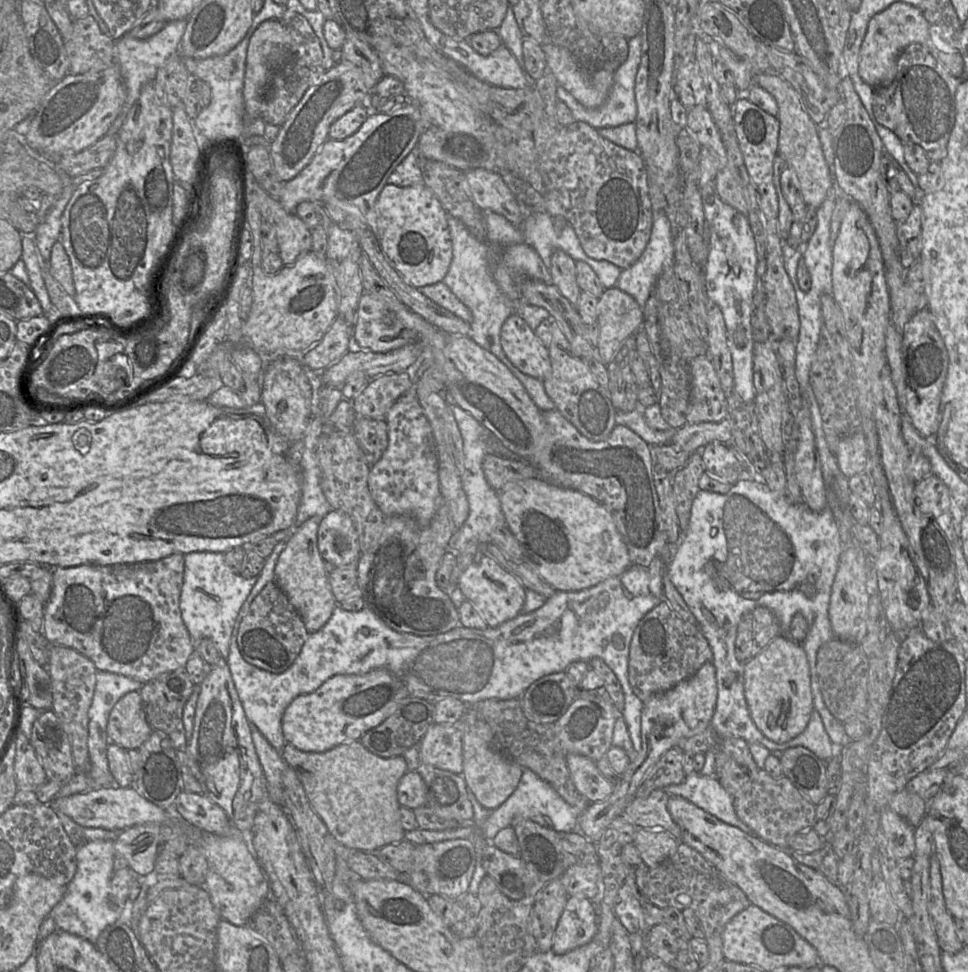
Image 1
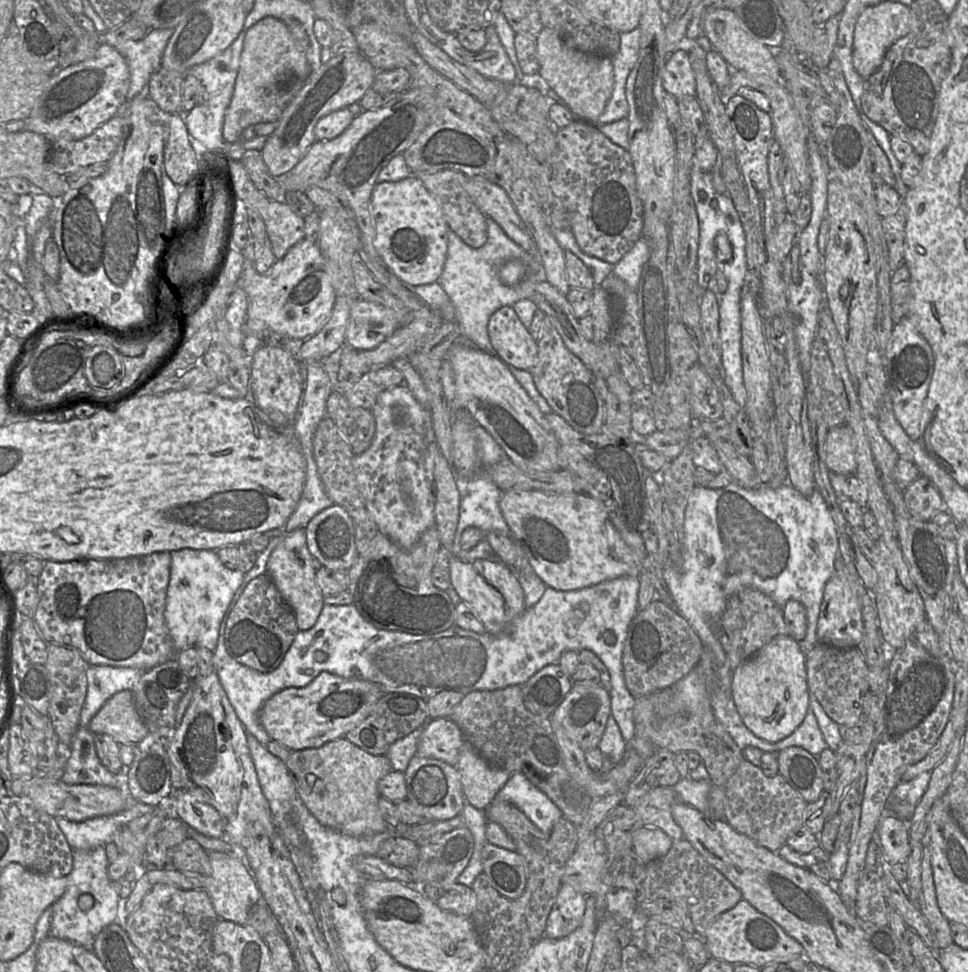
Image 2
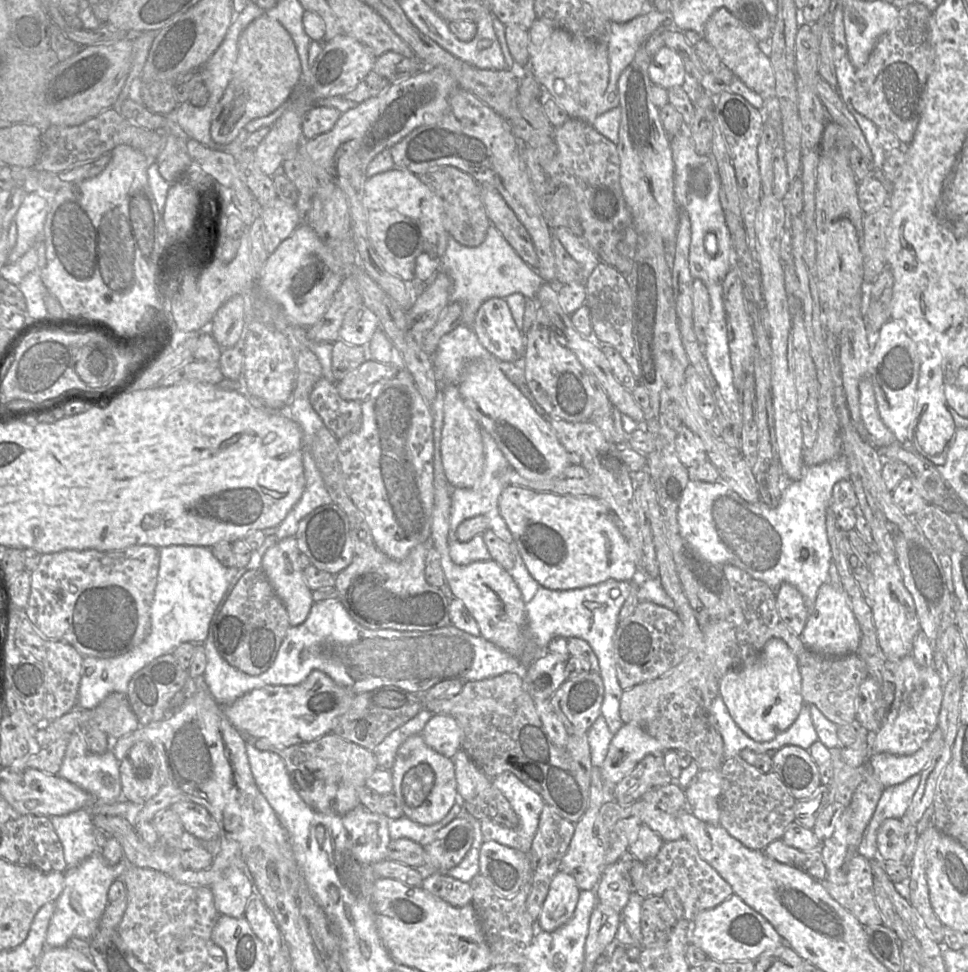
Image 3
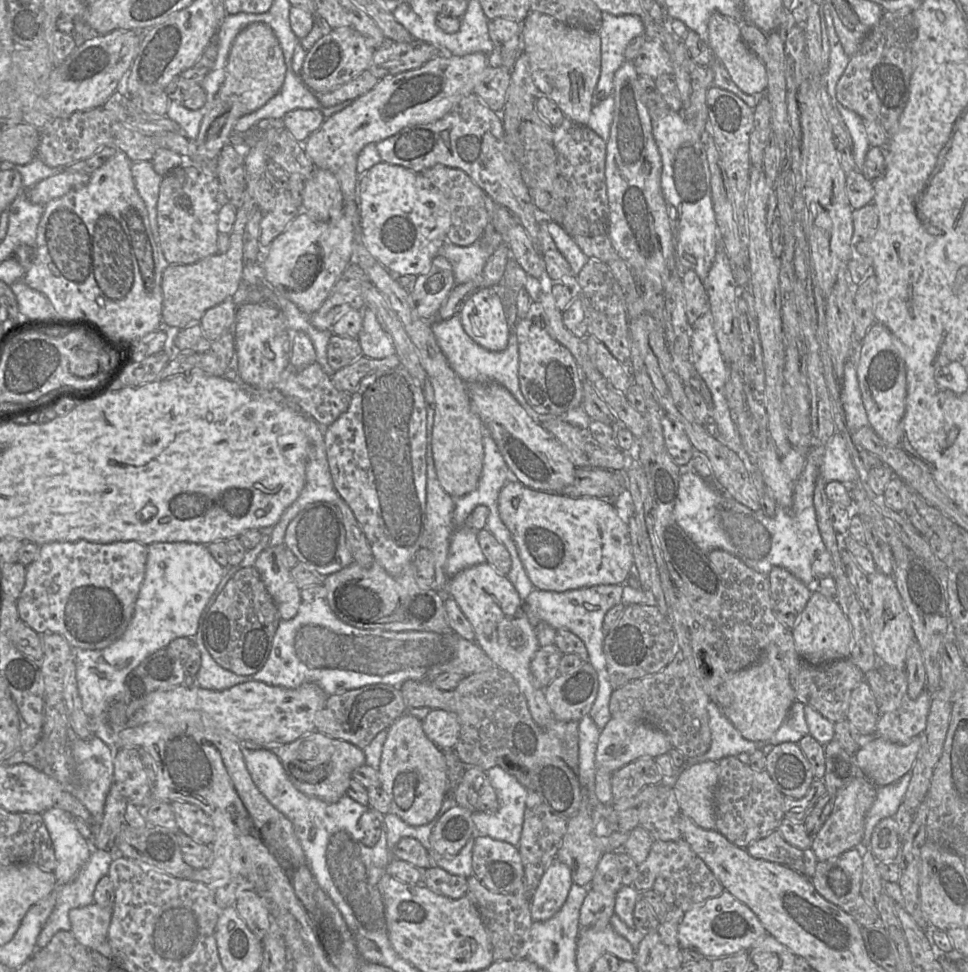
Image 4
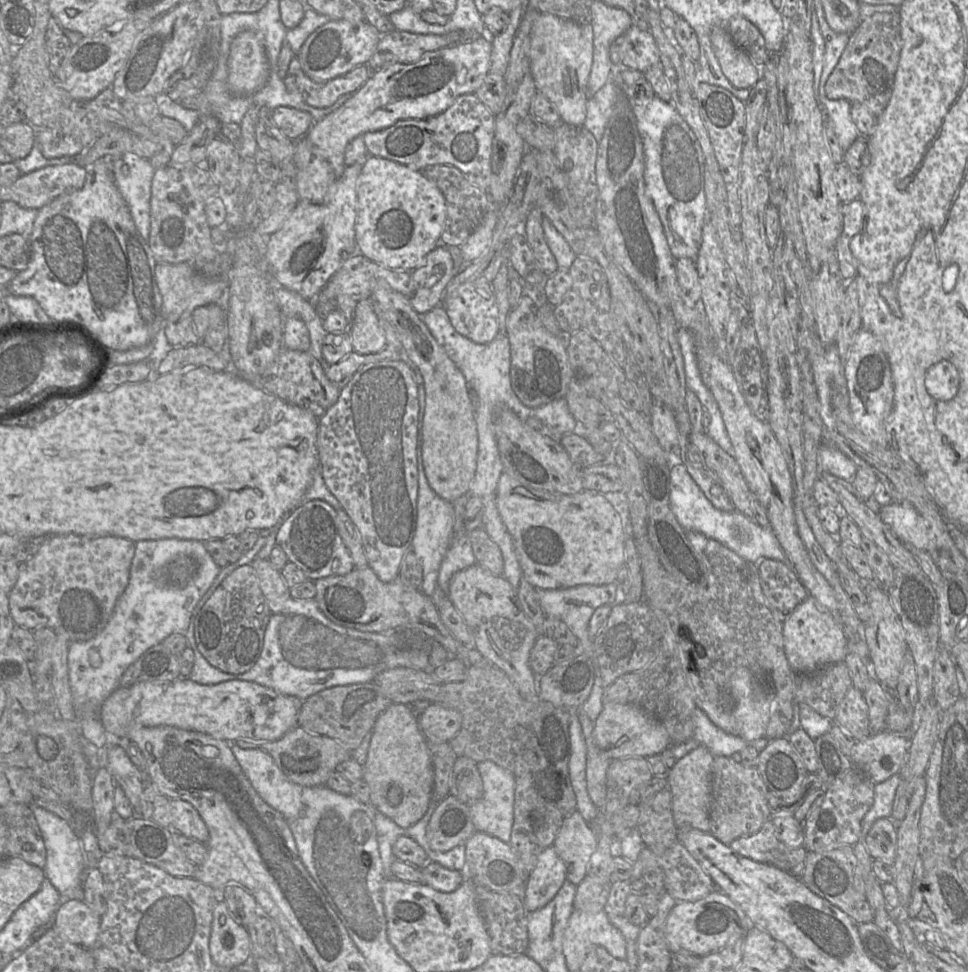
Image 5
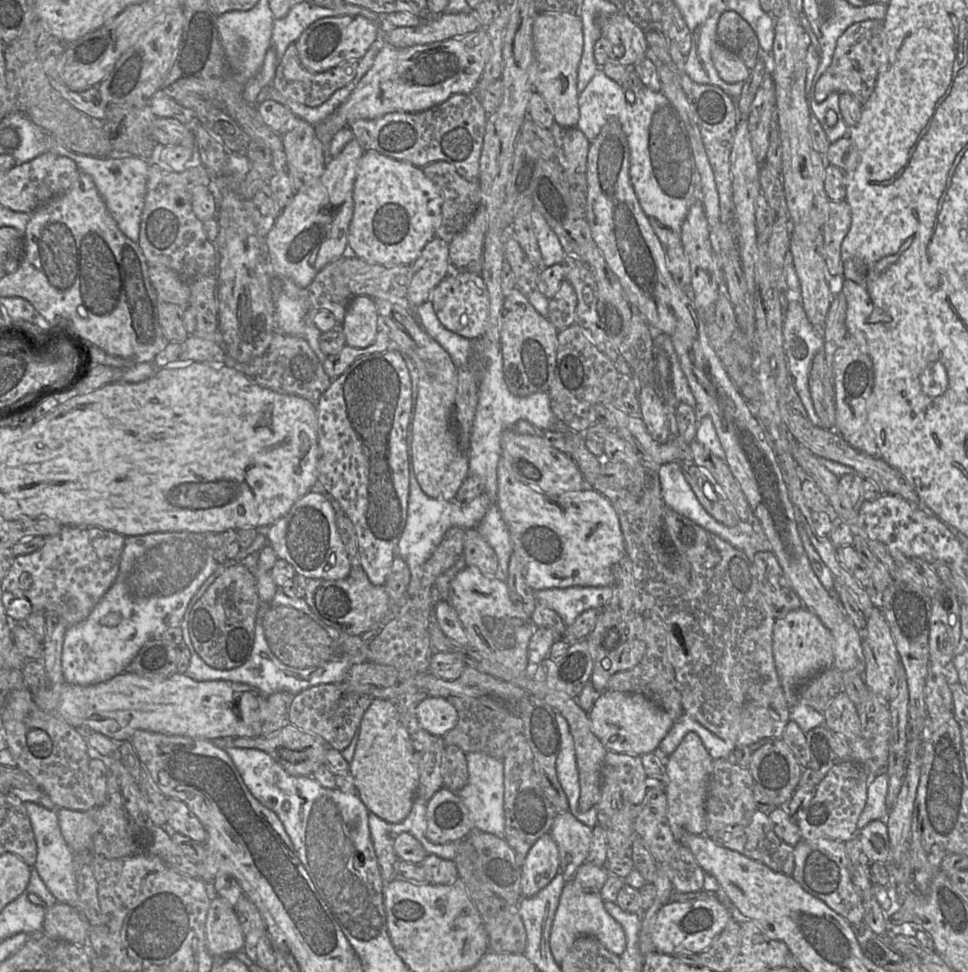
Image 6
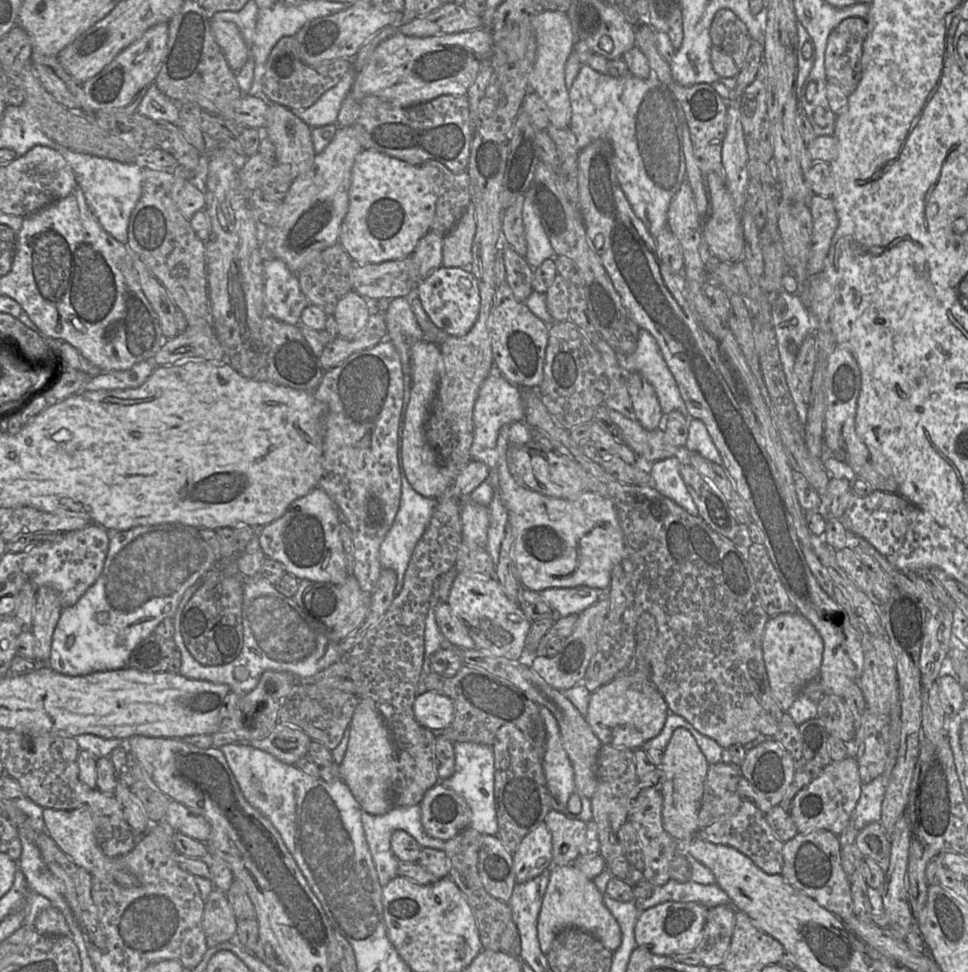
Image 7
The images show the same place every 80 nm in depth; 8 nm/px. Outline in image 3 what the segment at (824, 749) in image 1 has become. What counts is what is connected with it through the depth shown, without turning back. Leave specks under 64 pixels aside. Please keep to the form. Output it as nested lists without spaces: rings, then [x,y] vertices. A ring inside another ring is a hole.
[[[804,704],[795,722],[769,742],[771,743],[771,749],[774,750],[779,750],[787,745],[799,746],[808,750],[818,740],[809,705]]]

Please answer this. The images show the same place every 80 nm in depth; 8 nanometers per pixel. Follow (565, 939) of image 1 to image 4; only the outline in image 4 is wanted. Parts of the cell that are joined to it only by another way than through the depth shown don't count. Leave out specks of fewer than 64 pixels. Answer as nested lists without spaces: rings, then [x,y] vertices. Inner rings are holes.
[[[556,858],[543,874],[530,899],[533,920],[552,918],[565,903],[573,883],[569,868]]]

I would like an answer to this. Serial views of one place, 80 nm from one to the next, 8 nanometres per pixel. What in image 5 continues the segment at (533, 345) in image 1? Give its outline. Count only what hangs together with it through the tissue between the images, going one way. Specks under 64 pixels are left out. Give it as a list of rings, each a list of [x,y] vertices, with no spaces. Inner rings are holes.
[[[477,278],[458,286],[449,295],[445,295],[440,304],[444,308],[452,326],[462,336],[478,344],[493,341],[498,335],[498,306],[496,296],[490,282],[485,278]]]

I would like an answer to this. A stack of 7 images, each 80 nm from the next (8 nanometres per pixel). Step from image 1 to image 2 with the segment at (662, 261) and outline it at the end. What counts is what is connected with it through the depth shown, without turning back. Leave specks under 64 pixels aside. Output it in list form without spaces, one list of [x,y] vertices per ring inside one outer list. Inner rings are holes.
[[[641,237],[613,267],[613,273],[622,279],[628,287],[636,290],[642,268],[649,259],[649,253],[648,244]]]

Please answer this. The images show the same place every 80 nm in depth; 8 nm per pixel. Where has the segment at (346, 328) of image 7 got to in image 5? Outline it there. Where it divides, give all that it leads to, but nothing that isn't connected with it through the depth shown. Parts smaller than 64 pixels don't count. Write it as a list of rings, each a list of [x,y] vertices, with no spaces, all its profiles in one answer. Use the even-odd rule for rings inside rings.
[[[371,299],[359,301],[354,309],[350,322],[349,334],[353,350],[361,354],[373,354],[386,344]]]

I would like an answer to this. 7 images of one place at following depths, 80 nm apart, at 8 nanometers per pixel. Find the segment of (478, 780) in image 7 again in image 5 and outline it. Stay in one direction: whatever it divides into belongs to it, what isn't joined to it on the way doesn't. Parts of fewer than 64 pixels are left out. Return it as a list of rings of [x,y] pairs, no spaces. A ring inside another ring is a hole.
[[[492,761],[476,763],[483,781],[483,797],[468,805],[475,831],[509,843],[514,820],[515,779],[511,772]]]

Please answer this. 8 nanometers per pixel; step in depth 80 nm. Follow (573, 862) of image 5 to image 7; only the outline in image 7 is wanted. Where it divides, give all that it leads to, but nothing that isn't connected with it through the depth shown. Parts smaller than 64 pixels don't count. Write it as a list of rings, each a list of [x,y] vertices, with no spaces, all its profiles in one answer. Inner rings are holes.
[[[552,809],[545,818],[545,824],[552,836],[553,864],[571,865],[582,854],[587,823],[570,819],[562,812]]]

